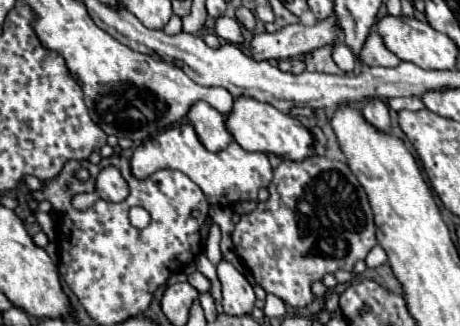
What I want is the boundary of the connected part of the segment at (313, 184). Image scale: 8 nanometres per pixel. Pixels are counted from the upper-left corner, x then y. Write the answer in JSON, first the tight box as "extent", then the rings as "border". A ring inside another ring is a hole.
{"extent":[231,157,377,309],"border":[[[309,157],[299,163],[281,161],[273,171],[273,181],[267,189],[269,199],[259,203],[251,213],[241,215],[241,221],[235,225],[231,235],[233,249],[267,293],[273,293],[283,299],[285,305],[299,309],[313,301],[313,281],[321,281],[327,273],[339,269],[353,271],[353,265],[365,259],[377,245],[373,213],[363,187],[357,183],[357,177],[349,171],[347,163],[329,157]]]}

